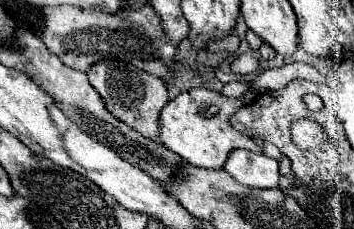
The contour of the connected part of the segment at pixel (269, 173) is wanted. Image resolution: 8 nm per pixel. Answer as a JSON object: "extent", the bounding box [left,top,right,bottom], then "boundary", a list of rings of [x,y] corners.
{"extent":[225,149,279,187],"boundary":[[[237,149],[229,155],[225,171],[233,175],[235,181],[249,187],[279,187],[279,163],[267,155],[255,155],[251,151]]]}

